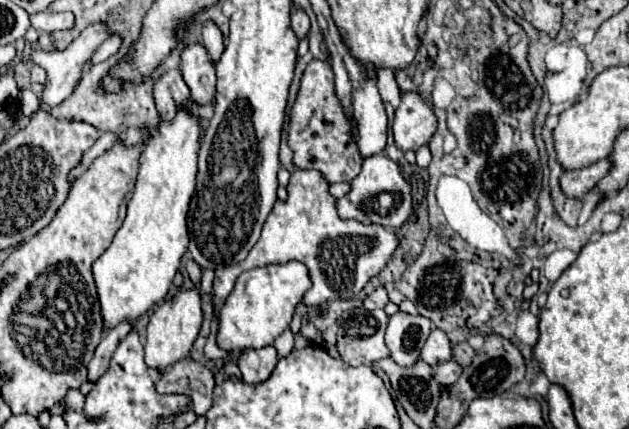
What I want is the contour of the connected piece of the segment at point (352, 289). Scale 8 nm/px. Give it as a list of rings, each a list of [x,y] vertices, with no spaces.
[[[294,171],[288,183],[288,199],[276,201],[272,213],[268,215],[258,243],[250,249],[248,257],[240,265],[230,265],[228,269],[216,269],[212,295],[224,301],[240,273],[266,267],[270,263],[288,263],[292,259],[304,263],[310,273],[310,289],[304,293],[304,305],[320,305],[334,299],[350,299],[360,293],[362,287],[378,275],[394,249],[398,247],[398,237],[394,231],[386,231],[382,225],[362,225],[358,221],[342,221],[336,213],[334,197],[328,193],[328,183],[318,171]]]

